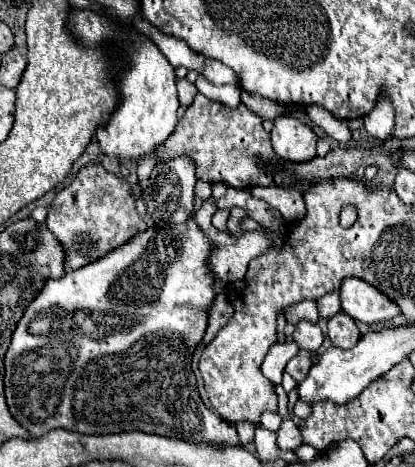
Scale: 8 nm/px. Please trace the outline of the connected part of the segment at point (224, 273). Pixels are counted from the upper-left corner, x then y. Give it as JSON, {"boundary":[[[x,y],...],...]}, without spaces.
{"boundary":[[[209,197],[202,203],[202,207],[196,211],[196,221],[198,221],[198,225],[200,225],[200,227],[208,233],[208,237],[216,243],[216,249],[214,249],[214,253],[210,255],[210,269],[212,269],[214,275],[216,275],[218,279],[222,279],[224,283],[242,281],[244,275],[246,275],[248,263],[250,263],[254,257],[264,255],[274,243],[272,243],[272,239],[270,239],[266,233],[262,233],[262,231],[246,231],[246,233],[242,233],[240,237],[230,237],[230,233],[220,233],[211,223],[211,218],[217,211],[215,201],[216,199],[214,197]]]}

